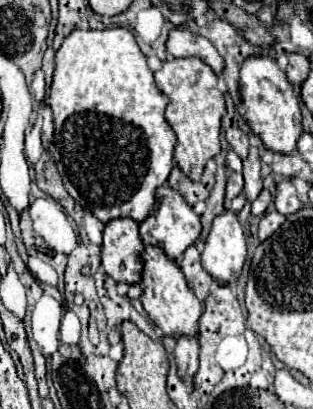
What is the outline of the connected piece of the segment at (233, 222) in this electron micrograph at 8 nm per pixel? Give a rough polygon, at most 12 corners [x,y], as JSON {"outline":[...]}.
{"outline":[[234,211],[212,221],[204,269],[220,283],[236,281],[246,259]]}

